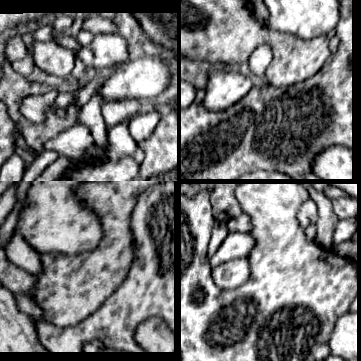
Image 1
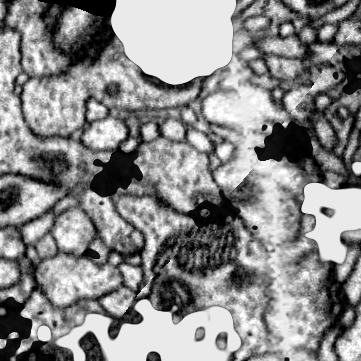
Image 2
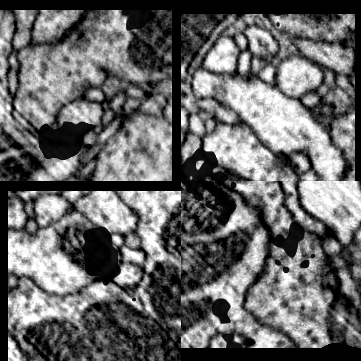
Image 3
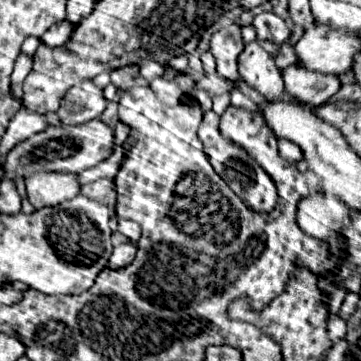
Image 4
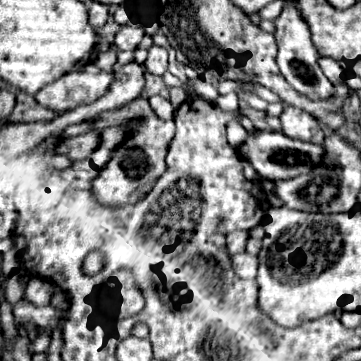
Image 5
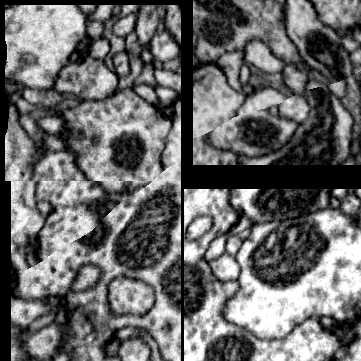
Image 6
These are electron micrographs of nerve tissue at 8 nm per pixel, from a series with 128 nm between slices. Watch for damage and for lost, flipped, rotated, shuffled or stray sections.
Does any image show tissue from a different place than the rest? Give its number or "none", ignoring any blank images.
none

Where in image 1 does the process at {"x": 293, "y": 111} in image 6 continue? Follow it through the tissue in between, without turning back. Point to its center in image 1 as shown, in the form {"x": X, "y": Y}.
{"x": 223, "y": 91}

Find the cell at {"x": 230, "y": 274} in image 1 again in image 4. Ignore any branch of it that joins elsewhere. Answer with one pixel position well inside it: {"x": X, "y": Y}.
{"x": 124, "y": 255}

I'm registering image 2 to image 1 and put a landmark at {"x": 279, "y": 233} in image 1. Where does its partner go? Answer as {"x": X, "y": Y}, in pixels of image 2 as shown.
{"x": 76, "y": 270}

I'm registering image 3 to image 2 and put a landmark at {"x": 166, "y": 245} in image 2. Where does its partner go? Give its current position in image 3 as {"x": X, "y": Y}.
{"x": 171, "y": 224}

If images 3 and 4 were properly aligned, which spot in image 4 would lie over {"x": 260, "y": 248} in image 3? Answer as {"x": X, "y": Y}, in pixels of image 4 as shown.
{"x": 264, "y": 263}

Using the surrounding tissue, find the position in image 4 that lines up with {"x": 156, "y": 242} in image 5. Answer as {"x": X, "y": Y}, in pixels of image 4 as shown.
{"x": 224, "y": 234}

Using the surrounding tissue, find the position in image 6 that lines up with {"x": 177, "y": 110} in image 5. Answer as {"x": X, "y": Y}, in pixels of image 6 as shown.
{"x": 174, "y": 104}

